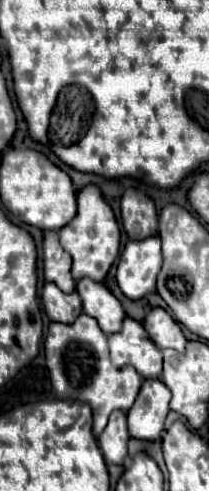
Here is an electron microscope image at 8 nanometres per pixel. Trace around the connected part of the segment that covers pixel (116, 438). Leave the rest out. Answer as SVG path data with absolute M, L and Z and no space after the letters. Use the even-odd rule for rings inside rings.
M113 411L107 427L97 437L97 441L99 441L99 447L103 451L105 461L121 465L123 459L127 457L127 441L129 441L127 413L125 411Z

